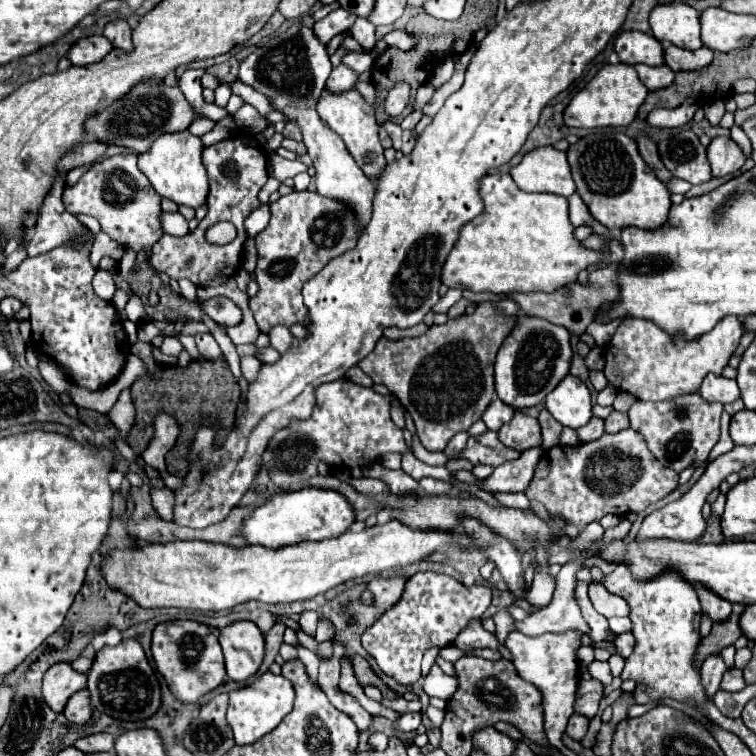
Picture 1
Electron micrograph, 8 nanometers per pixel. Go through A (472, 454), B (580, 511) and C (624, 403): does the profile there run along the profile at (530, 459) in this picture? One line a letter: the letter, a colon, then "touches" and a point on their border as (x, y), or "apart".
A: touches (508, 461)
B: touches (533, 470)
C: apart

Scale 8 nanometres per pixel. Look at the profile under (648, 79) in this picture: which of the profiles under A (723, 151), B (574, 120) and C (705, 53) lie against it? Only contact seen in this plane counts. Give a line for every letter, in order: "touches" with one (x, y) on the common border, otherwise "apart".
A: apart
B: touches (639, 79)
C: touches (669, 68)

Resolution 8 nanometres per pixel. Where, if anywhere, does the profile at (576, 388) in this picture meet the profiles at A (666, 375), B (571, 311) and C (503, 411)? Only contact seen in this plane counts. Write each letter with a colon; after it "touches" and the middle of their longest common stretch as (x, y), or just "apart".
A: apart
B: apart
C: apart

